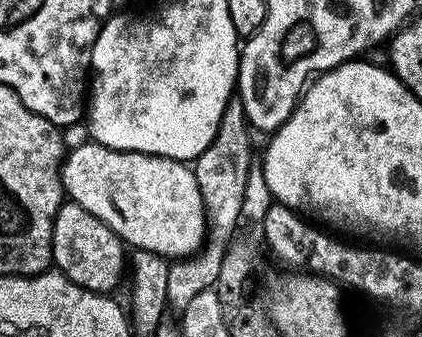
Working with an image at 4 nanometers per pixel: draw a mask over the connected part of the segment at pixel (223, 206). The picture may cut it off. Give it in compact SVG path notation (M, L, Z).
M240 97L230 98L223 116L219 120L219 128L211 144L192 163L193 175L199 186L199 196L203 196L205 209L205 242L200 250L188 258L170 261L167 272L167 300L169 310L180 312L191 304L191 299L199 292L214 289L217 285L219 268L223 266L225 247L233 240L237 231L237 222L242 221L243 192L247 192L247 176L253 162L253 142L249 139L251 127L245 117L245 109Z

